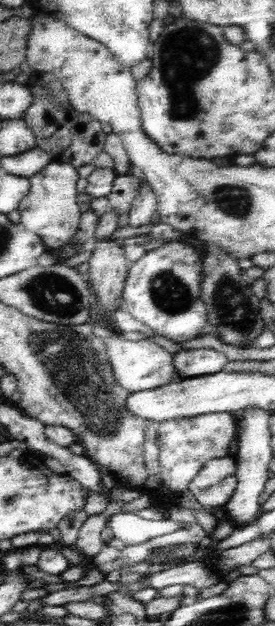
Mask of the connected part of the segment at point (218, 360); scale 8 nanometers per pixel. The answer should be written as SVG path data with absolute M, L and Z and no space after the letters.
M211 348L183 349L175 354L171 364L182 378L205 376L223 371L230 360L219 350Z

